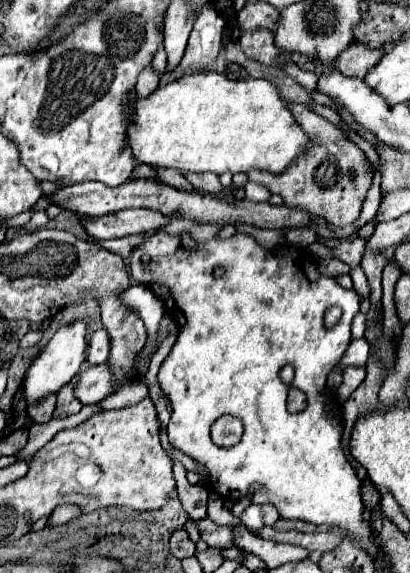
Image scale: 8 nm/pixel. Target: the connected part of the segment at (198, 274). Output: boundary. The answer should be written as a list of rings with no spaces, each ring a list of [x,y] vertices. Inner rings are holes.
[[[154,232],[154,234],[148,234],[148,236],[132,250],[132,254],[130,254],[130,272],[132,272],[132,278],[134,278],[136,282],[142,282],[142,280],[146,280],[148,274],[150,274],[150,280],[154,280],[154,284],[152,284],[152,286],[154,286],[154,292],[156,292],[160,298],[162,298],[162,294],[164,294],[164,298],[166,298],[166,310],[168,310],[168,312],[172,312],[172,310],[176,312],[176,320],[178,320],[178,326],[180,326],[180,340],[176,340],[176,344],[172,346],[170,354],[166,356],[166,360],[162,362],[160,372],[158,372],[160,388],[162,388],[162,392],[168,396],[168,400],[170,400],[170,404],[172,404],[172,418],[170,418],[170,424],[168,424],[168,440],[170,440],[172,448],[184,452],[186,456],[198,460],[200,464],[204,464],[204,466],[208,468],[208,472],[210,472],[208,488],[210,488],[212,492],[220,494],[222,498],[228,498],[228,500],[236,502],[236,500],[248,496],[250,484],[258,482],[258,484],[264,486],[264,492],[254,494],[254,496],[252,496],[252,504],[272,504],[272,506],[278,510],[280,518],[304,520],[304,522],[312,522],[312,524],[316,524],[316,526],[340,526],[340,528],[348,530],[348,532],[360,542],[360,546],[362,546],[368,554],[376,556],[376,554],[378,554],[378,548],[376,548],[376,542],[374,542],[374,538],[372,538],[370,524],[362,522],[362,518],[360,518],[362,508],[364,508],[362,498],[360,498],[360,480],[358,480],[358,476],[356,476],[356,470],[350,466],[348,458],[344,456],[344,448],[342,448],[344,422],[338,422],[336,418],[332,418],[332,416],[326,412],[326,404],[322,402],[322,392],[324,392],[324,388],[326,388],[326,376],[328,376],[328,372],[336,366],[336,362],[338,362],[338,358],[344,354],[346,346],[350,344],[350,324],[352,324],[354,316],[360,312],[360,296],[356,294],[356,290],[346,290],[346,288],[342,288],[342,286],[336,282],[334,276],[320,274],[317,269],[317,260],[306,251],[303,251],[304,263],[307,263],[306,258],[308,258],[308,263],[311,263],[311,270],[309,269],[307,273],[303,268],[303,263],[300,267],[299,263],[296,262],[295,250],[297,251],[299,248],[295,248],[294,246],[278,248],[281,249],[282,252],[268,250],[268,248],[260,246],[252,236],[246,236],[246,234],[234,234],[234,236],[230,236],[230,238],[218,238],[218,236],[214,236],[214,238],[210,238],[208,242],[198,244],[198,242],[192,240],[192,236],[190,236],[188,232],[182,232],[182,234],[178,234],[178,236],[170,236],[170,234],[166,234],[166,232]],[[142,256],[148,256],[148,258],[154,258],[154,260],[156,260],[156,262],[154,262],[154,268],[152,268],[150,272],[140,272],[140,258],[142,258]],[[216,266],[224,266],[224,268],[226,268],[226,274],[224,274],[222,278],[214,278],[214,276],[212,276],[212,270],[214,270]],[[334,304],[342,308],[342,318],[340,318],[340,322],[334,326],[334,330],[326,330],[324,324],[322,324],[324,310],[326,310],[328,306],[334,306]],[[284,364],[292,364],[292,366],[294,366],[294,372],[296,372],[296,376],[294,376],[294,378],[296,378],[296,388],[302,390],[302,392],[306,394],[306,398],[308,398],[306,408],[304,408],[302,412],[298,412],[298,414],[290,414],[290,412],[286,410],[288,386],[282,384],[282,380],[280,380],[280,376],[278,376],[278,372],[280,372],[280,368],[282,368]],[[224,414],[238,416],[238,418],[242,420],[242,424],[244,424],[244,436],[242,436],[242,440],[240,440],[236,446],[232,446],[232,448],[218,448],[218,446],[214,446],[214,444],[210,442],[210,422],[214,422],[216,418],[220,418],[220,416],[224,416]]]

